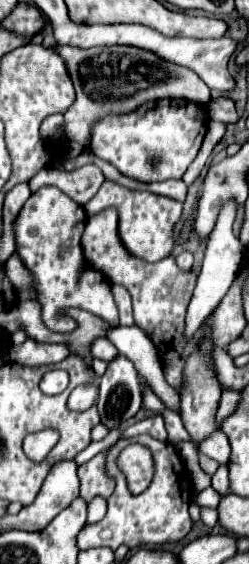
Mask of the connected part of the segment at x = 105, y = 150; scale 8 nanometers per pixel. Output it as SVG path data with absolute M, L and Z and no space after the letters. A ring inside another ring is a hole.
M161 99L151 101L135 109L133 113L107 117L93 127L93 153L115 165L123 175L137 181L165 181L165 179L181 179L199 147L203 143L207 125L205 125L205 107L181 99ZM151 159L159 159L155 167L151 167Z

